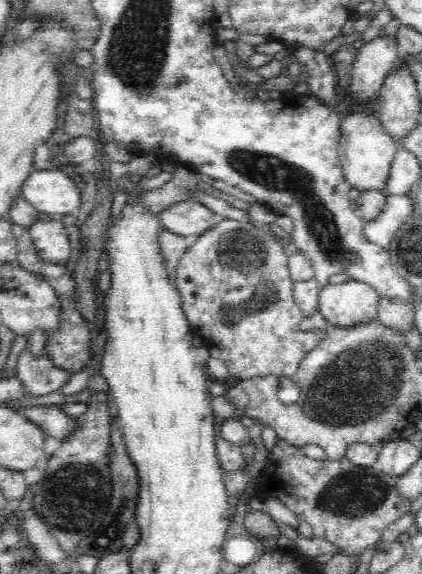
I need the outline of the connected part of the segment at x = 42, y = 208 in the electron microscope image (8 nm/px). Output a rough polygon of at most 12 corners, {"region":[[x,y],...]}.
{"region":[[33,170],[20,197],[60,218],[78,209],[77,178]]}

